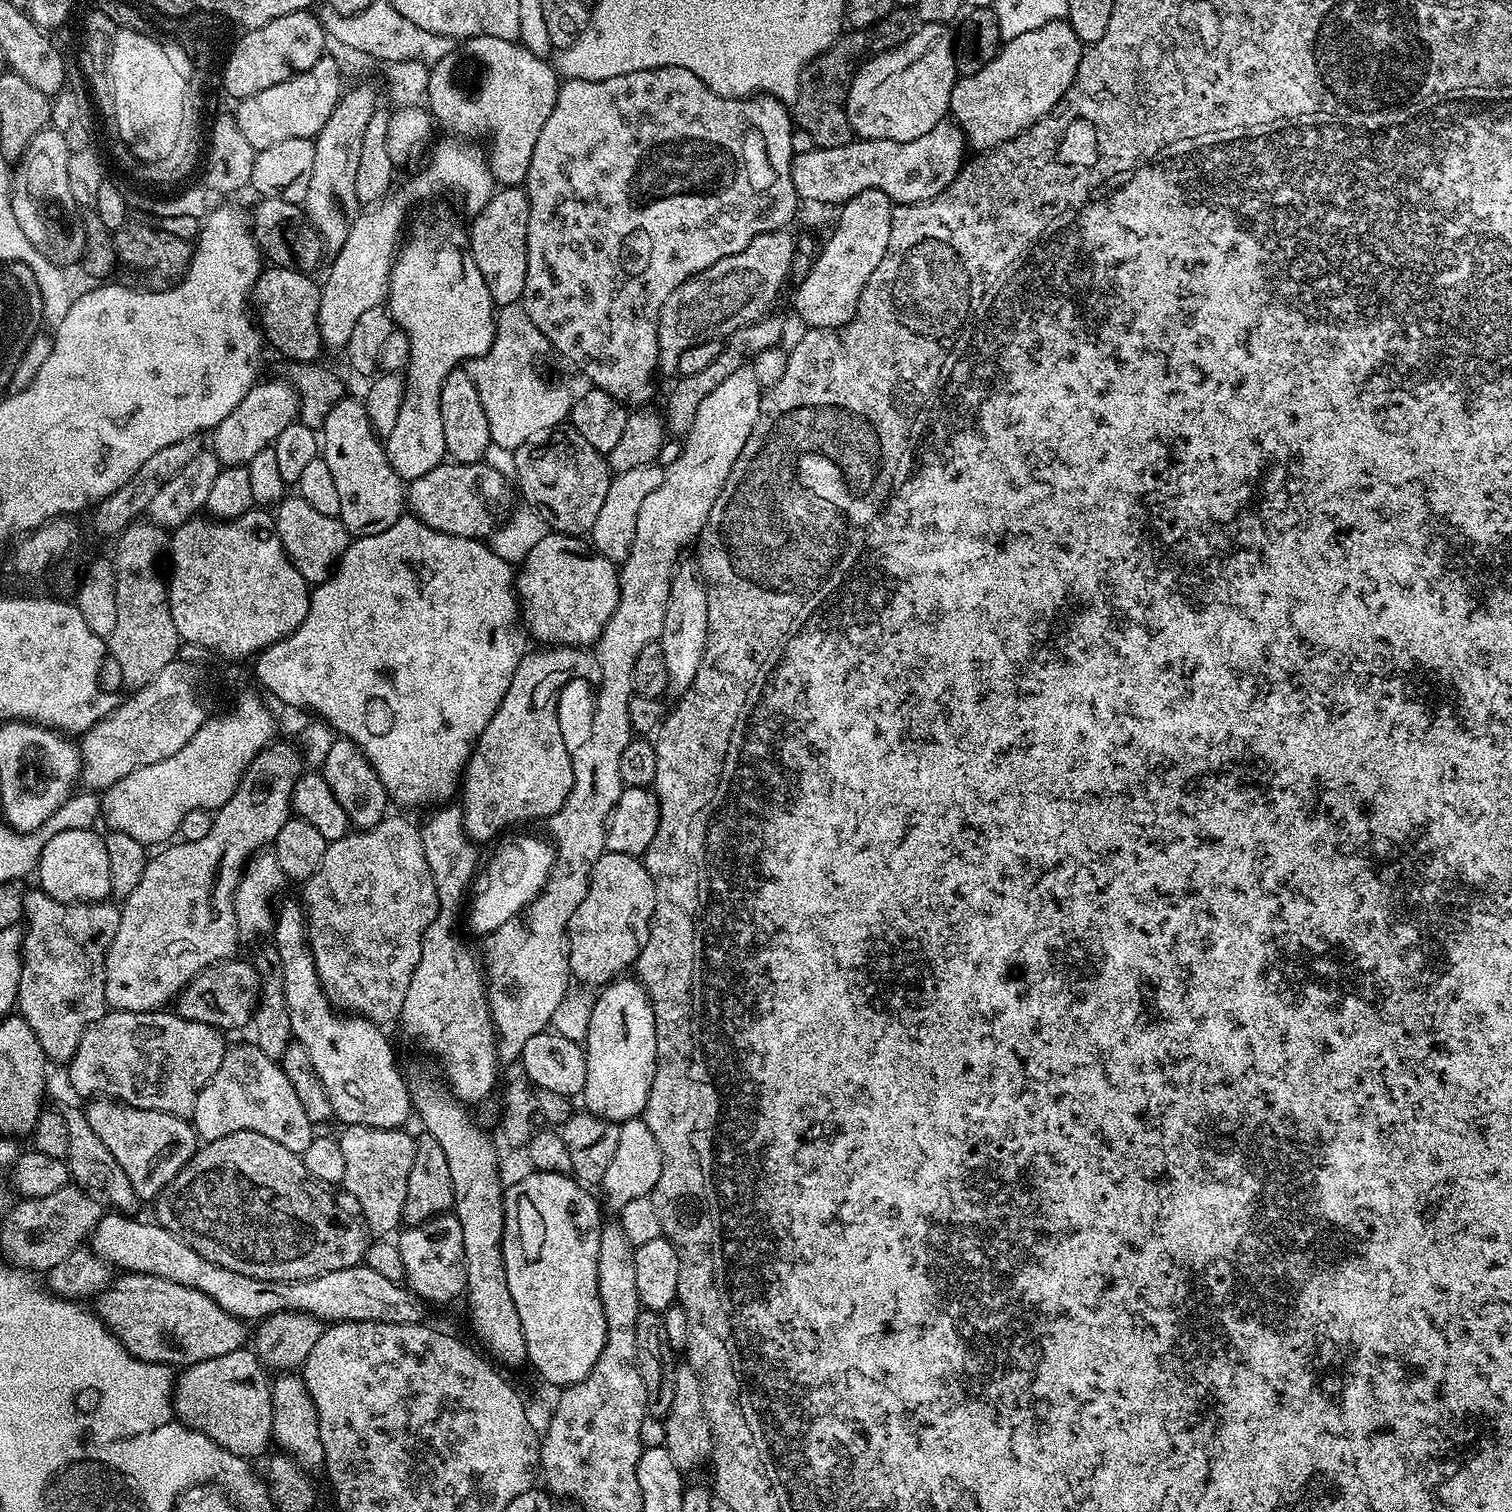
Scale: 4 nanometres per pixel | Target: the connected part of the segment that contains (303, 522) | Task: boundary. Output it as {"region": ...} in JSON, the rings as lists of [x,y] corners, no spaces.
{"region":[[[298,494],[285,495],[274,508],[274,527],[292,565],[303,574],[309,585],[323,584],[340,562],[340,555],[350,543],[346,526],[339,516],[321,514]]]}

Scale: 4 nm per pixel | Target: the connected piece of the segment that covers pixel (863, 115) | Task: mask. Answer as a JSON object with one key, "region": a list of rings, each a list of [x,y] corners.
{"region":[[[923,24],[906,42],[875,53],[857,68],[845,100],[855,137],[910,142],[928,134],[947,117],[950,94],[958,79],[951,32],[946,24]]]}

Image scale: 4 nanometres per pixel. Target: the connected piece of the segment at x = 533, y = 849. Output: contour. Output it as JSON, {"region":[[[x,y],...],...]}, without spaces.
{"region":[[[516,834],[507,835],[510,837],[499,841],[501,844],[486,868],[483,867],[473,880],[466,908],[466,926],[478,938],[492,933],[534,901],[548,881],[549,872],[556,861],[555,845],[551,841],[540,840],[530,834]]]}

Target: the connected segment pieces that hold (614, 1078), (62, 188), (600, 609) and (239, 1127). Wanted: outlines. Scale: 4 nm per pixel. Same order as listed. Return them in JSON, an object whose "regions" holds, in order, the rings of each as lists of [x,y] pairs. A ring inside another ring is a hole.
{"regions":[[[[617,978],[610,984],[605,984],[599,989],[600,997],[592,1000],[592,1013],[590,1014],[588,1034],[586,1043],[583,1045],[584,1057],[586,1058],[586,1082],[584,1083],[584,1091],[582,1093],[583,1107],[587,1111],[592,1112],[596,1116],[601,1116],[603,1120],[611,1120],[613,1122],[623,1122],[625,1120],[637,1119],[643,1113],[646,1106],[646,1098],[650,1094],[650,1086],[652,1079],[656,1073],[656,1019],[654,1018],[654,1010],[652,1003],[648,1001],[648,992],[640,984],[639,979]]],[[[53,126],[36,135],[14,168],[12,182],[12,209],[22,234],[30,238],[32,245],[50,262],[61,266],[79,265],[84,255],[86,238],[84,223],[78,219],[78,205],[70,190],[70,177],[66,166],[70,151],[66,139]]],[[[549,531],[546,538],[542,538],[542,542],[538,542],[538,546],[534,546],[534,550],[530,550],[530,554],[526,554],[526,558],[519,565],[518,571],[514,576],[514,587],[522,613],[522,624],[526,629],[527,635],[537,640],[540,646],[567,646],[570,648],[584,648],[585,646],[595,645],[600,639],[602,630],[606,626],[606,622],[610,622],[610,618],[614,614],[614,610],[618,606],[618,598],[620,586],[620,574],[617,565],[611,560],[607,560],[601,552],[595,551],[587,539],[578,536],[567,536],[561,532]]],[[[255,1043],[236,1044],[225,1051],[222,1066],[210,1078],[210,1082],[200,1091],[194,1102],[190,1123],[196,1129],[201,1141],[207,1142],[226,1138],[235,1132],[257,1132],[266,1134],[266,1138],[281,1139],[280,1124],[268,1120],[267,1112],[275,1104],[298,1105],[298,1094],[290,1086],[277,1061],[271,1060]]]]}

